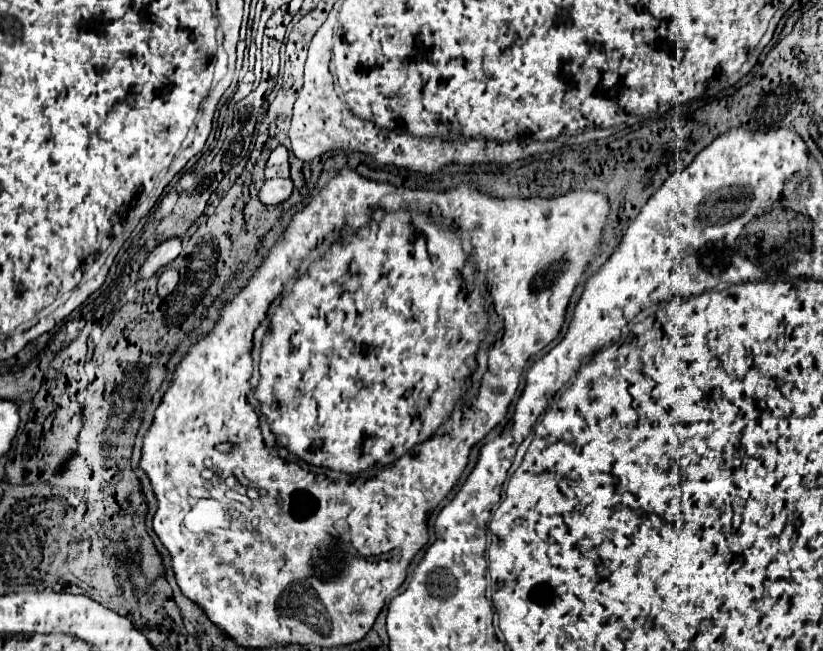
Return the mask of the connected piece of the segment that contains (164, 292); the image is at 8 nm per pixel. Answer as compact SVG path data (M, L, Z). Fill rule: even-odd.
M167 268L167 270L163 270L163 274L159 276L159 284L157 284L157 294L159 294L161 298L169 296L169 294L171 294L171 292L175 290L177 282L179 282L179 272L177 272L175 268Z

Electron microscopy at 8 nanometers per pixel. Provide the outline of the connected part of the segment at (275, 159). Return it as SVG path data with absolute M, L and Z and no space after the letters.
M277 146L265 168L265 178L289 178L289 152L285 146Z

